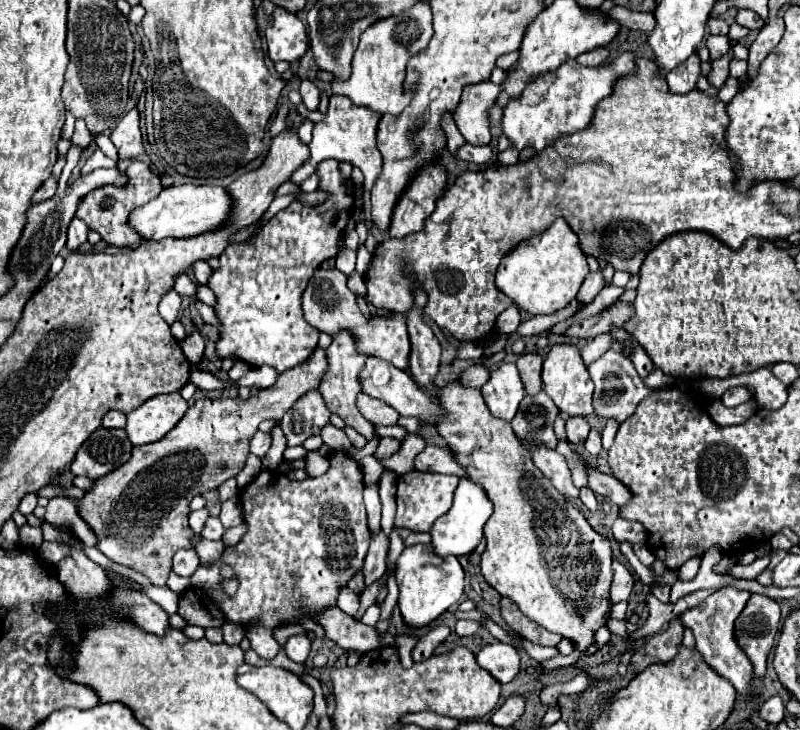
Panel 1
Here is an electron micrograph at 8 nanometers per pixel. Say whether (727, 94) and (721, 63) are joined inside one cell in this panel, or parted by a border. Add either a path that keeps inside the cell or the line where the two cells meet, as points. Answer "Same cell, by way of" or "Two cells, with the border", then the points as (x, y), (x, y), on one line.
Two cells, with the border (719, 89), (722, 88), (722, 86), (726, 83), (726, 80), (729, 79), (729, 77)

